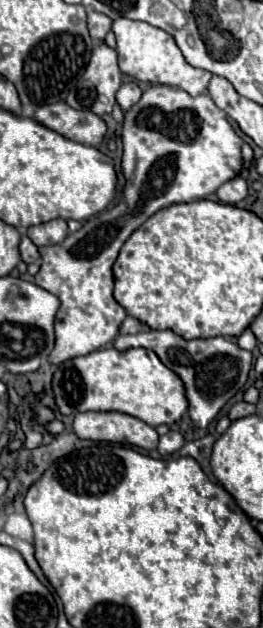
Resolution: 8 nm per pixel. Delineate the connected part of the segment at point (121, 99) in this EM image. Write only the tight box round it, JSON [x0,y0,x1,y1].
[116,82,142,110]

